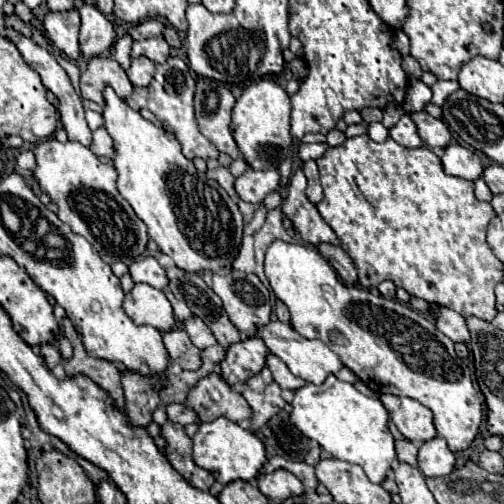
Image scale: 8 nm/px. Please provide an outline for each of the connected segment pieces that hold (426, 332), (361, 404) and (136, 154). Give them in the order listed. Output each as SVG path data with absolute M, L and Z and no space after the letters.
M282 240L272 242L266 250L264 274L276 298L282 300L290 310L292 326L300 336L310 340L318 336L328 348L338 354L342 364L352 370L376 394L408 396L428 406L434 414L434 426L438 434L448 442L448 448L452 452L466 450L472 444L482 422L482 402L472 386L468 366L454 352L454 342L448 336L440 334L430 318L422 316L420 312L416 314L412 308L396 300L372 294L366 288L344 284L338 278L336 270L330 266L330 262L316 248L308 248L302 244L288 244Z
M328 376L324 384L306 384L296 390L290 420L308 438L316 440L338 460L358 464L374 484L382 484L396 460L394 436L388 430L390 414L378 396L366 396L352 384Z
M106 86L104 90L104 126L114 140L116 156L114 168L118 172L118 190L122 198L134 208L136 216L148 226L150 238L158 244L158 248L168 254L174 264L184 272L226 272L232 268L240 244L242 244L242 214L236 202L214 182L214 186L206 184L208 178L204 172L198 172L194 164L182 154L178 140L163 127L154 126L144 120L136 110L132 110L124 100L116 96L116 92Z

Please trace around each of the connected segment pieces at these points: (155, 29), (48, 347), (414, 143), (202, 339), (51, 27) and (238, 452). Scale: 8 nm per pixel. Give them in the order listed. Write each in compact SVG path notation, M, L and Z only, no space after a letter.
M146 20L146 22L140 22L136 26L130 26L126 30L126 34L130 34L132 40L142 40L142 38L152 38L152 36L162 36L162 30L164 30L162 22Z
M42 344L40 346L40 356L48 362L48 366L56 366L56 364L60 364L62 362L62 356L60 356L60 352L58 352L58 348L54 346L54 344Z
M402 114L400 122L390 130L390 136L398 144L402 144L406 148L420 148L420 146L424 146L424 140L418 136L418 128L416 128L416 124L414 124L410 114Z
M190 316L190 318L184 322L184 330L188 332L192 344L194 344L196 348L200 348L200 350L216 344L216 340L212 338L212 332L208 330L208 326L206 326L198 316Z
M78 10L50 12L44 18L44 30L46 30L48 38L56 44L56 48L60 48L72 60L80 58L78 28L80 28Z
M216 418L212 422L200 424L196 436L192 438L194 442L194 462L208 470L218 482L228 484L234 480L250 480L246 474L248 468L254 468L252 478L256 478L258 470L264 466L264 444L260 438L256 438L252 432L240 428L236 422L228 420L228 418Z

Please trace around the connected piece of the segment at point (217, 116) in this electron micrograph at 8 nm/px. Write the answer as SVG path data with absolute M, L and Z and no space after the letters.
M208 78L198 80L194 108L196 108L196 120L200 126L200 132L232 160L240 156L238 146L230 132L230 114L232 114L234 102L236 98L224 84Z

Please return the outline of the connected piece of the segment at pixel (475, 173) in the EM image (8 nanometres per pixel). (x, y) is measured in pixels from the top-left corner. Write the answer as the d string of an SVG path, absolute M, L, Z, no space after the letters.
M452 144L452 146L444 148L442 164L444 164L446 174L452 174L452 176L458 176L464 180L476 180L484 172L480 158L472 150L468 150L460 144Z

